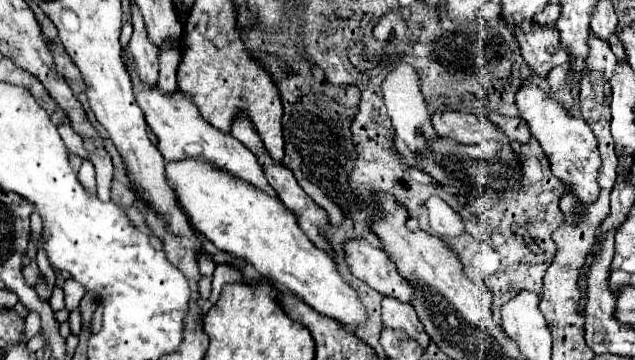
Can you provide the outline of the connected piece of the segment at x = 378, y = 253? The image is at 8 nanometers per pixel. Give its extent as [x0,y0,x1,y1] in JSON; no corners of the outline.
[344,238,410,302]

